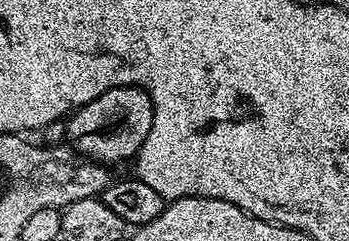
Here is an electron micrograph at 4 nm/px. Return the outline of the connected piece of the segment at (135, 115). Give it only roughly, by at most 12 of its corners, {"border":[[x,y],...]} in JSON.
{"border":[[140,86],[109,88],[66,119],[100,164],[131,160],[153,128]]}

